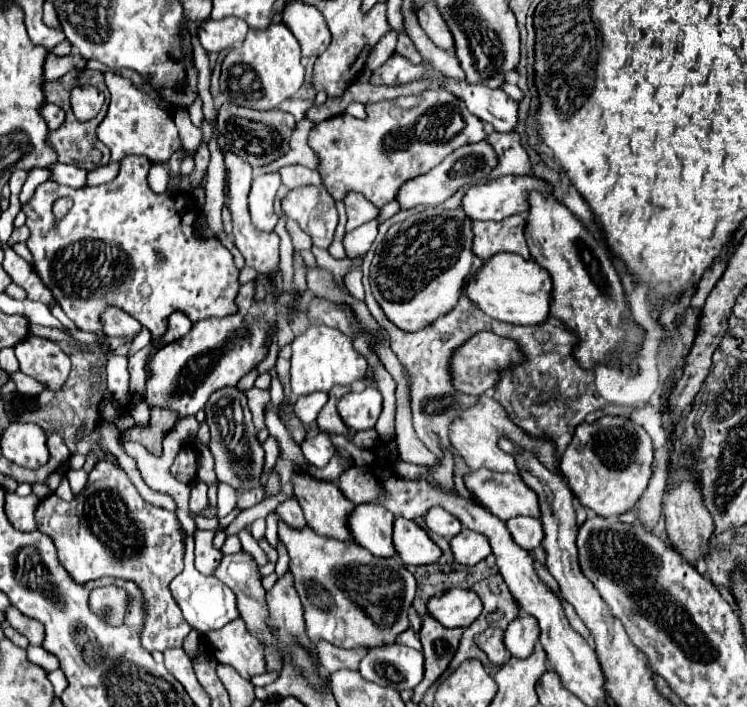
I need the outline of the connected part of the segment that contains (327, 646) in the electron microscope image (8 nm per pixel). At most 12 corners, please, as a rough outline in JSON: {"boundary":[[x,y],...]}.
{"boundary":[[330,642],[316,644],[326,672],[356,670],[366,648],[344,650]]}

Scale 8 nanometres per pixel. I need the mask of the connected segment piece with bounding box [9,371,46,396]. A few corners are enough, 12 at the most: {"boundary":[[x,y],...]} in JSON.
{"boundary":[[18,371],[9,375],[24,395],[36,396],[46,390],[34,378]]}

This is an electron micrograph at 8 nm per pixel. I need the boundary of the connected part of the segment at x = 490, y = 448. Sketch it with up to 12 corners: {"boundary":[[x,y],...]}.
{"boundary":[[482,394],[448,426],[470,470],[518,472],[498,448],[508,436],[556,472],[554,446],[536,442]]}

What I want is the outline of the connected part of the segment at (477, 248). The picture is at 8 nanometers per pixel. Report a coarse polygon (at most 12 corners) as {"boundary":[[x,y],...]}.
{"boundary":[[520,214],[472,222],[472,252],[482,260],[516,252],[528,260]]}

